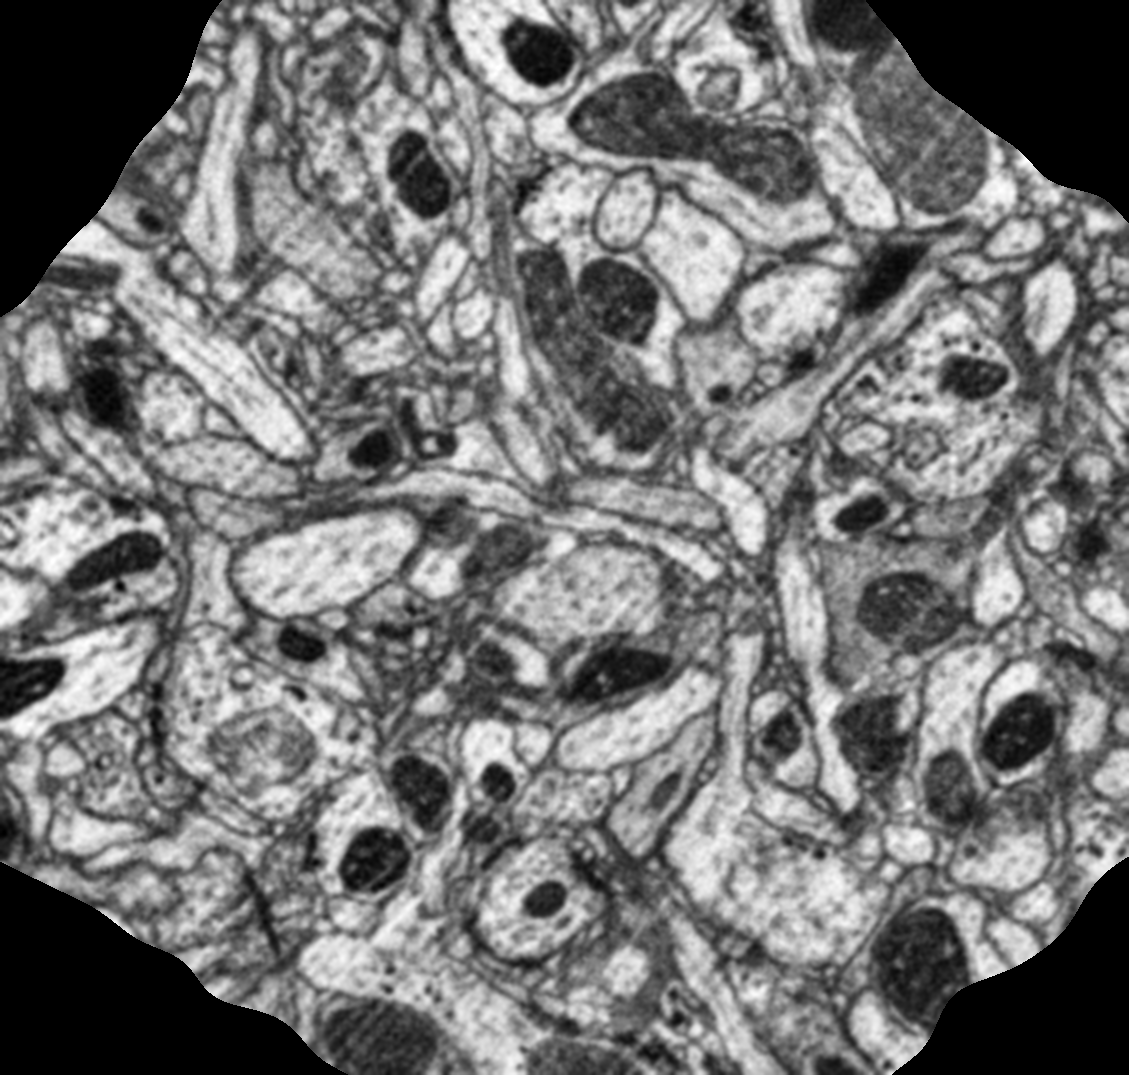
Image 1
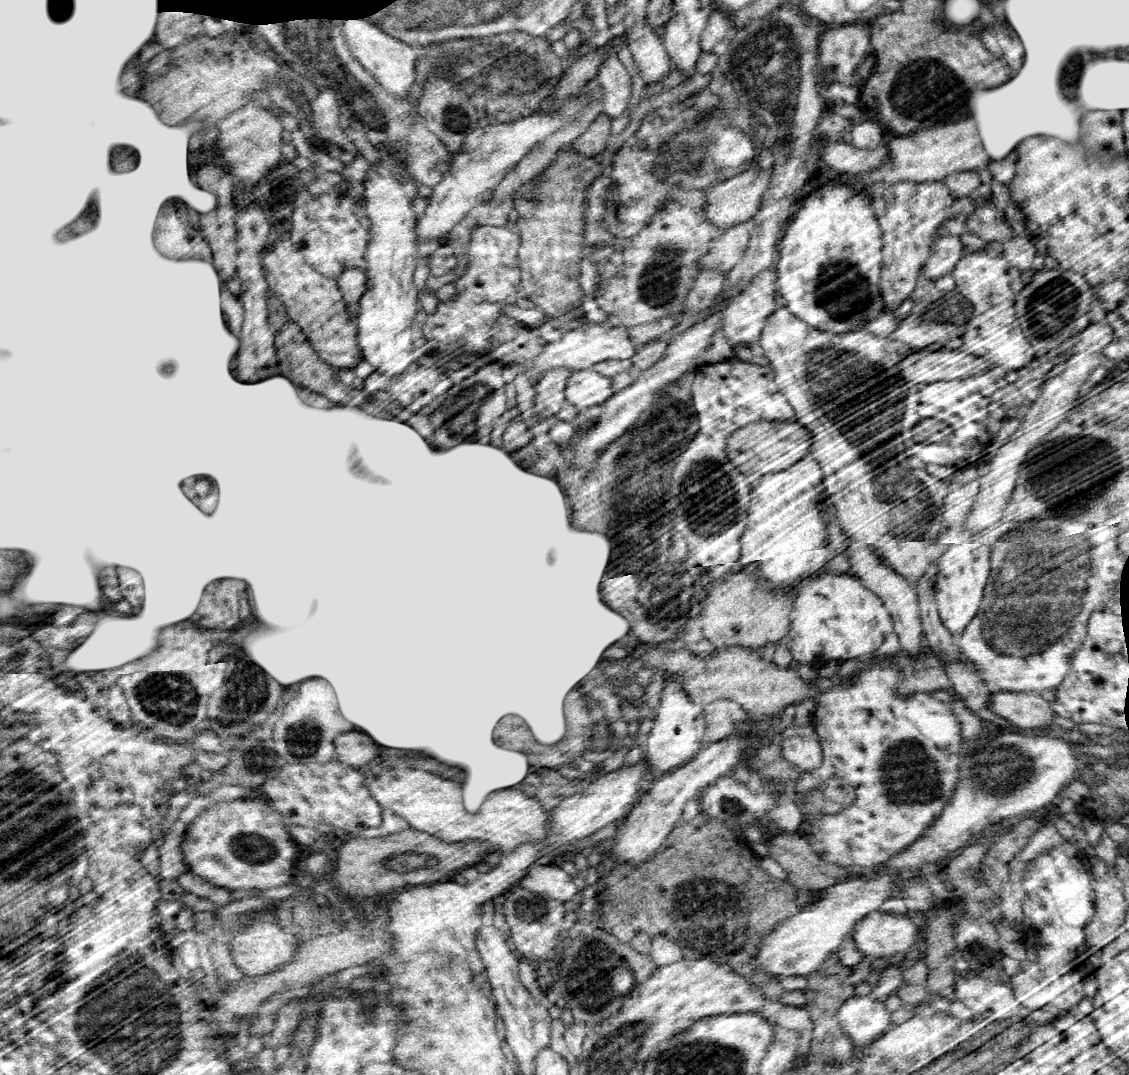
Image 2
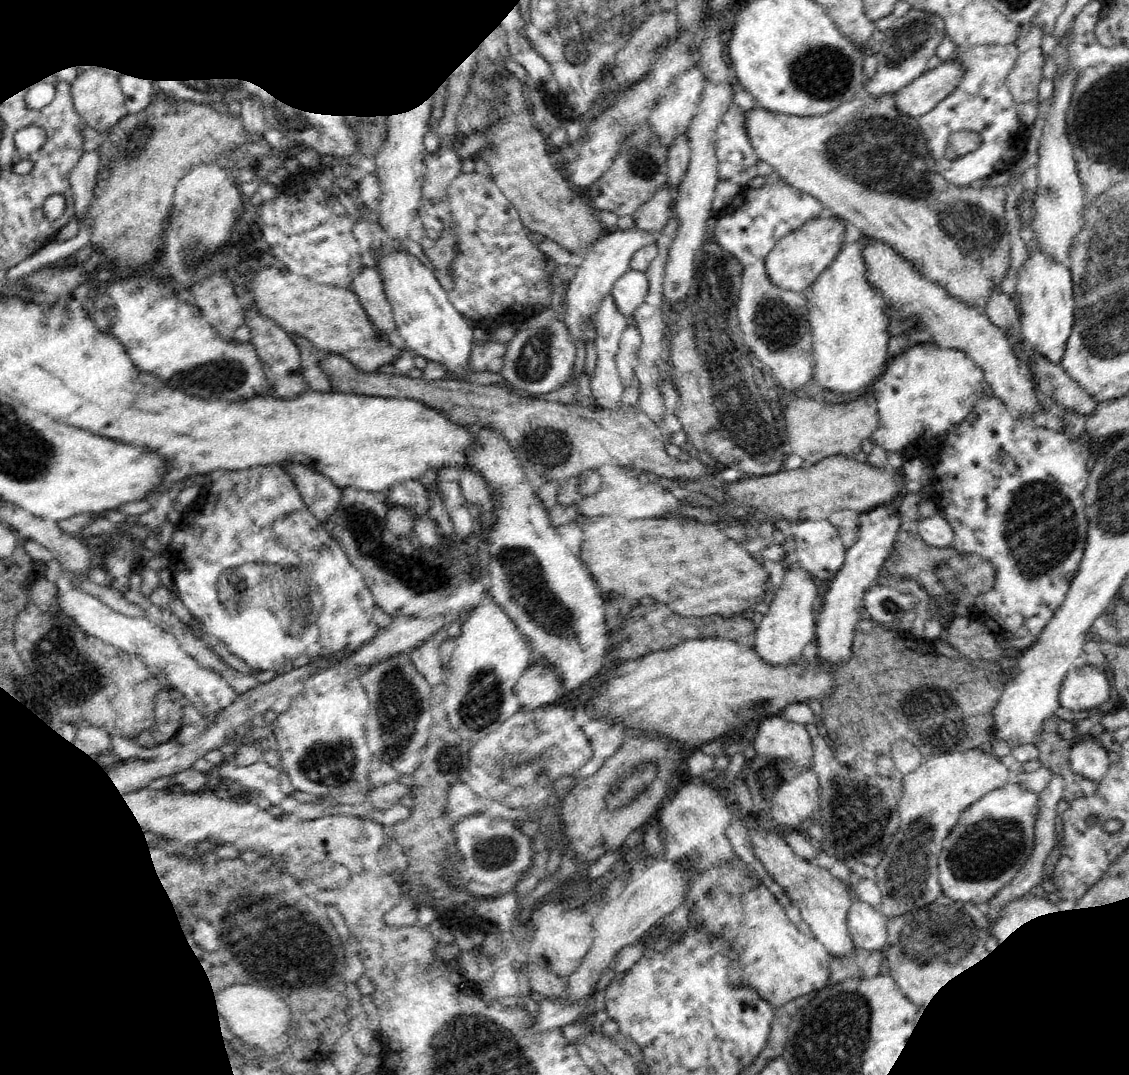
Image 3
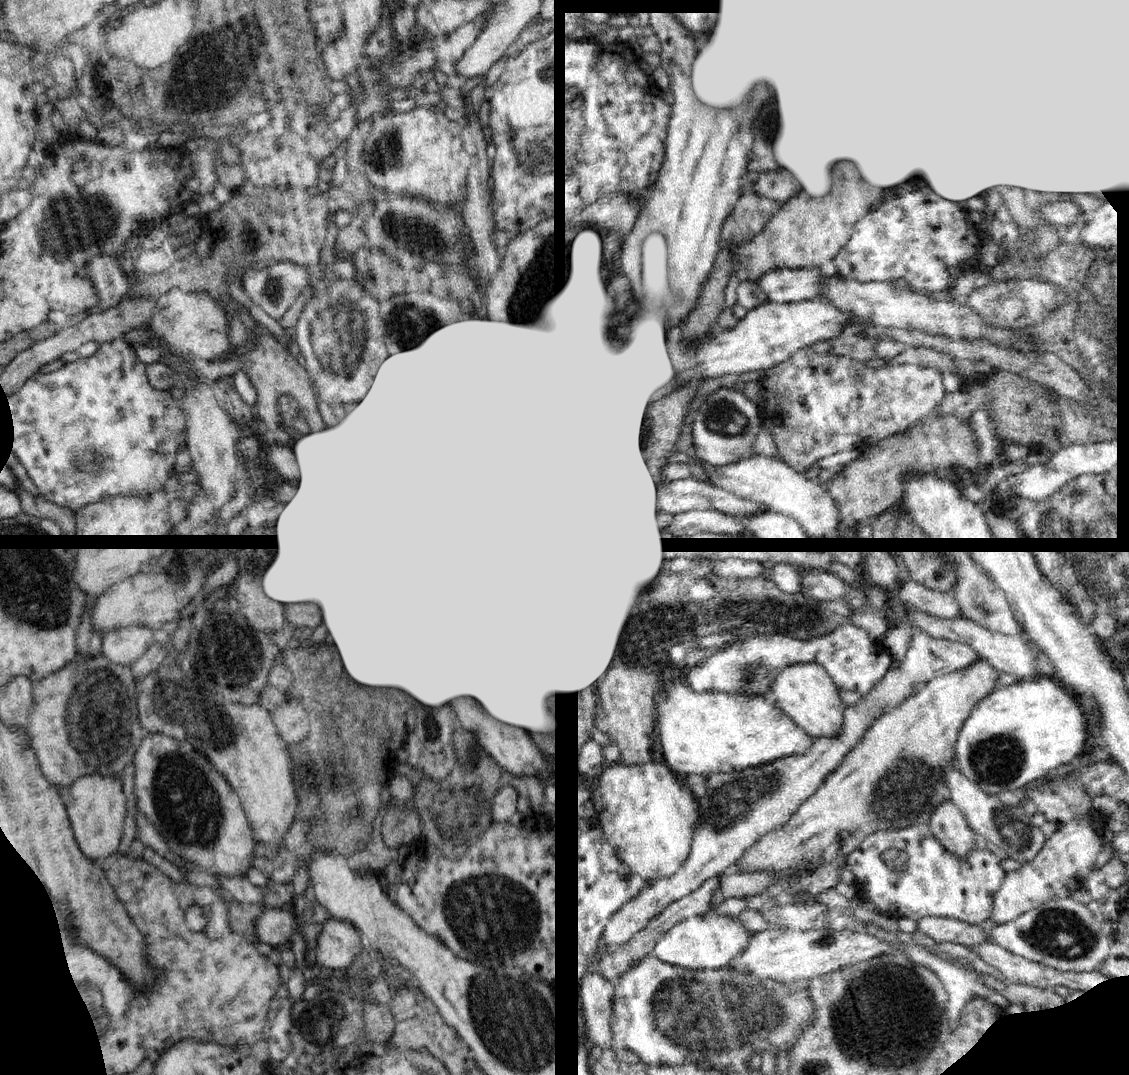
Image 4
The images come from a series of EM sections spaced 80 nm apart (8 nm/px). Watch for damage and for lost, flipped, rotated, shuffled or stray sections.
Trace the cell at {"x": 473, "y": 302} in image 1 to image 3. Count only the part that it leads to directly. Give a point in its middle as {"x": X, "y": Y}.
{"x": 632, "y": 288}

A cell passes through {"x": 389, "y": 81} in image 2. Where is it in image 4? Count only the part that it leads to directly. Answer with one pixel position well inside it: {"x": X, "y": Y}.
{"x": 1108, "y": 224}

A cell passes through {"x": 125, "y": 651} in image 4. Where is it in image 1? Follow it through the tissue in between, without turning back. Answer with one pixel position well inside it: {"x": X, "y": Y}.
{"x": 913, "y": 845}

